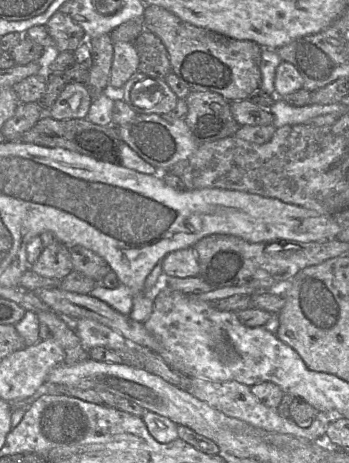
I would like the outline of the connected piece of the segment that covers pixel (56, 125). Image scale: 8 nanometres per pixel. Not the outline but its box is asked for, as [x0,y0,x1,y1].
[20,114,122,164]

